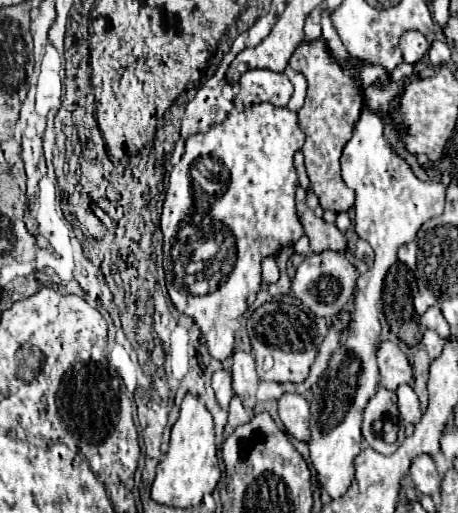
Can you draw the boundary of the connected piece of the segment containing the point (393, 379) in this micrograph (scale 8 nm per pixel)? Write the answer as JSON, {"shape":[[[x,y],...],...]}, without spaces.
{"shape":[[[389,340],[377,344],[377,364],[381,372],[379,386],[395,390],[399,384],[409,384],[413,378],[413,368],[401,348]]]}

